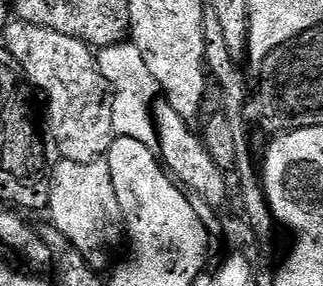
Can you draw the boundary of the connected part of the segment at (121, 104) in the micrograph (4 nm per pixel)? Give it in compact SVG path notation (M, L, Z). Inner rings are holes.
M132 43L108 45L97 53L103 75L109 81L109 88L113 94L113 131L116 136L139 139L144 145L153 147L157 145L157 124L153 121L153 106L159 97L157 81L147 69L147 63L139 51L139 47Z

